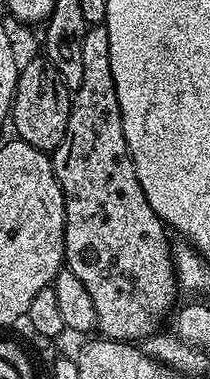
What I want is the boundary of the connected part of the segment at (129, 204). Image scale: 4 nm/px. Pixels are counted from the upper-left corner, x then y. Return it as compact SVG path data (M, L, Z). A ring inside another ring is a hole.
M104 24L91 25L83 35L83 83L79 83L72 94L67 131L63 143L53 150L51 160L55 179L65 196L65 265L75 271L95 303L96 332L110 341L144 342L162 328L161 320L174 312L179 286L170 234L165 222L151 211L147 195L143 195L133 156L123 135L115 75L111 75L111 39Z

